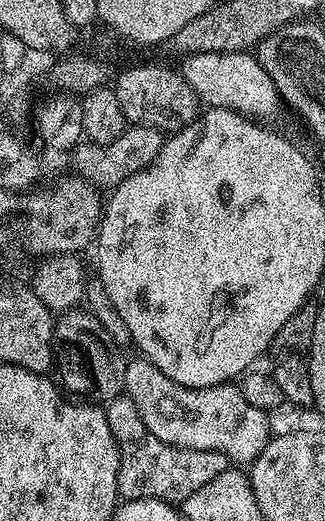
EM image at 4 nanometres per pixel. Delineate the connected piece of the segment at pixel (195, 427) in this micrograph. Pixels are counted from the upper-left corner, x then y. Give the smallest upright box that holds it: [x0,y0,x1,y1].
[123,358,272,465]

